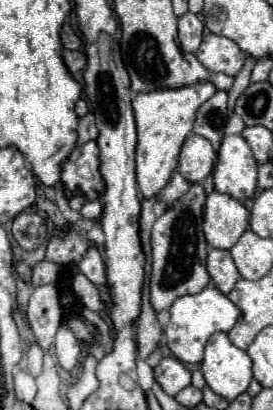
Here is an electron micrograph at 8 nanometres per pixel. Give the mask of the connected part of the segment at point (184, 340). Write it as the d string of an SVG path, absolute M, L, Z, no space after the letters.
M212 285L196 295L184 295L170 307L170 323L164 329L166 345L172 351L172 355L182 363L188 363L188 365L200 363L204 355L204 345L210 339L210 335L216 331L228 333L234 327L238 317L240 317L238 307Z

